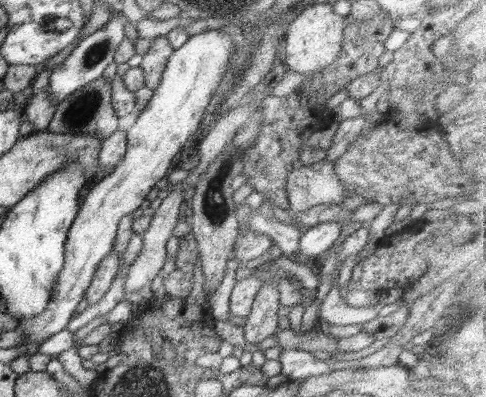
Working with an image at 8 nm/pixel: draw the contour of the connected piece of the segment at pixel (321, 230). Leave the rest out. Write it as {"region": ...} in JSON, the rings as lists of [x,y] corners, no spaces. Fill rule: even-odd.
{"region":[[[322,221],[309,228],[305,234],[300,235],[299,256],[297,262],[312,264],[316,262],[325,251],[331,249],[333,243],[339,239],[341,225],[335,221]]]}

